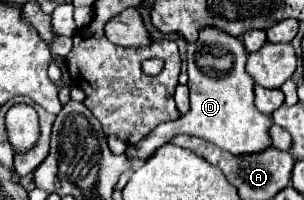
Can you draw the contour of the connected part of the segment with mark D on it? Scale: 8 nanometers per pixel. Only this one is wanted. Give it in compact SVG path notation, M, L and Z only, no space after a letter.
M202 27L198 41L186 41L188 57L188 89L190 89L190 111L172 123L158 125L150 135L138 141L134 147L126 147L126 157L130 163L138 165L148 159L154 149L168 143L174 135L186 133L214 143L216 147L230 151L234 155L264 151L272 145L268 127L272 121L268 115L260 113L254 105L254 79L246 73L246 49L240 37L226 35L216 27Z

